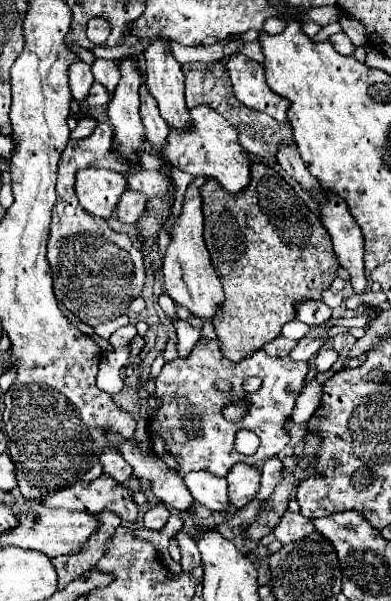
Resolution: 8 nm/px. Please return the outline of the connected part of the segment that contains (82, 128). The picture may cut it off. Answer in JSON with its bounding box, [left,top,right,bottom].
[69,118,97,140]

